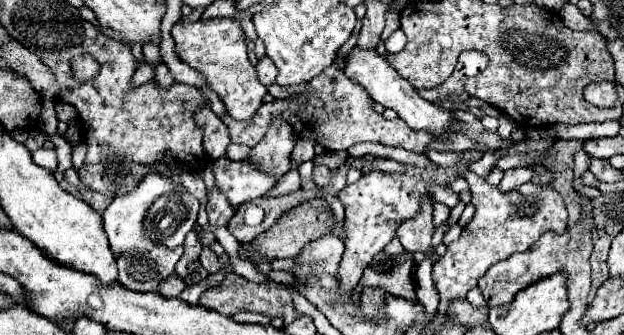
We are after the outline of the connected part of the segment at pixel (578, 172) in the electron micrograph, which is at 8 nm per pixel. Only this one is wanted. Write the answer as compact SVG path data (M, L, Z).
M584 150L578 151L574 155L574 179L581 177L585 171L589 168L589 161L591 160L591 157L587 155L587 153Z

